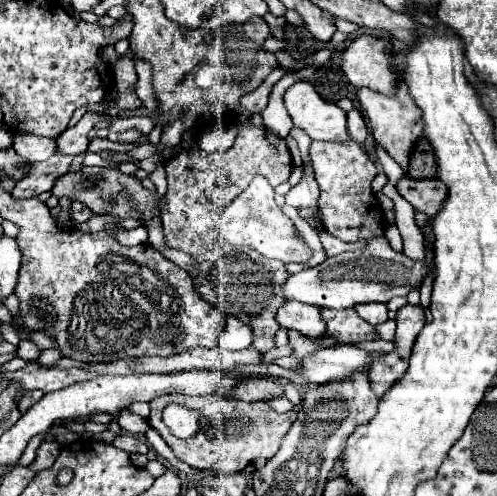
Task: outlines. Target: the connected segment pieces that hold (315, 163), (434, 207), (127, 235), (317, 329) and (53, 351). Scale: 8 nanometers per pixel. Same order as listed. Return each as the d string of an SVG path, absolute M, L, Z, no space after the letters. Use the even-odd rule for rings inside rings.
M348 138L346 142L312 142L310 158L316 182L320 186L318 204L324 228L344 242L368 240L378 232L382 234L384 230L382 208L378 206L378 200L374 198L370 188L370 182L378 174L378 168L370 160L364 144L354 142L352 138Z
M402 176L396 182L396 190L404 200L408 200L414 206L414 210L428 214L430 218L438 212L446 198L446 186L438 178L412 180L408 176Z
M109 224L105 228L106 232L116 237L123 246L136 246L146 244L148 240L148 230L145 226L133 230L119 231L115 224Z
M286 300L278 312L276 320L282 328L294 328L304 336L320 336L326 330L326 324L320 318L320 308Z
M52 347L41 352L41 355L38 359L38 363L48 366L54 364L57 360L61 359L62 357L63 356L60 349L57 347Z

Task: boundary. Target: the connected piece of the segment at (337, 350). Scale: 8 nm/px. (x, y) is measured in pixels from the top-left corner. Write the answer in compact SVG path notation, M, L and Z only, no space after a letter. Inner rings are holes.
M352 344L322 348L302 360L302 368L298 368L296 372L302 374L308 382L330 384L348 378L358 370L364 370L364 364L372 362L372 356L372 352Z

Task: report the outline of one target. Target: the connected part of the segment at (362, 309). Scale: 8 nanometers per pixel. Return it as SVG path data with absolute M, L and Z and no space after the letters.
M362 304L362 306L354 306L354 310L356 310L366 322L370 322L372 326L388 320L388 308L386 308L386 304L384 304L384 306L380 306L380 304Z

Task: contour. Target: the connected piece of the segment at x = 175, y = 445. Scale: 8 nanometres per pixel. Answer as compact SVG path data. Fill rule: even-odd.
M164 394L150 402L148 424L154 430L158 430L164 442L174 450L174 454L182 462L198 470L216 470L220 474L236 474L244 470L248 464L252 464L256 458L266 458L266 460L272 458L278 452L296 416L298 416L296 410L278 414L266 402L244 402L236 398L224 398L224 396L182 396L182 394L166 396ZM168 404L182 404L186 408L200 412L200 420L198 420L200 430L194 438L180 440L168 430L168 426L162 422L162 410Z

